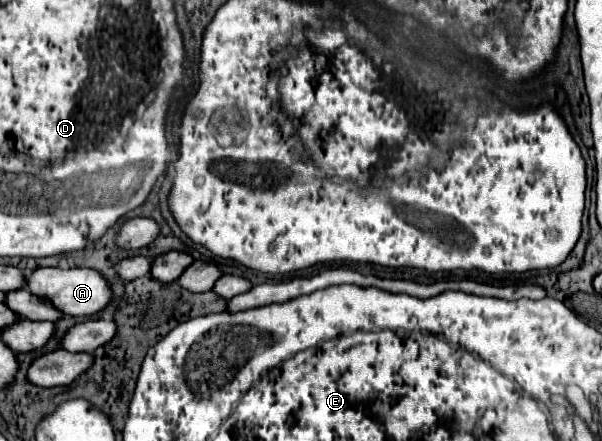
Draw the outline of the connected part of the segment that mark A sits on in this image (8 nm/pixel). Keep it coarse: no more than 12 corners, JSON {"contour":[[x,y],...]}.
{"contour":[[35,268],[29,292],[69,316],[111,300],[105,278],[87,268]]}

